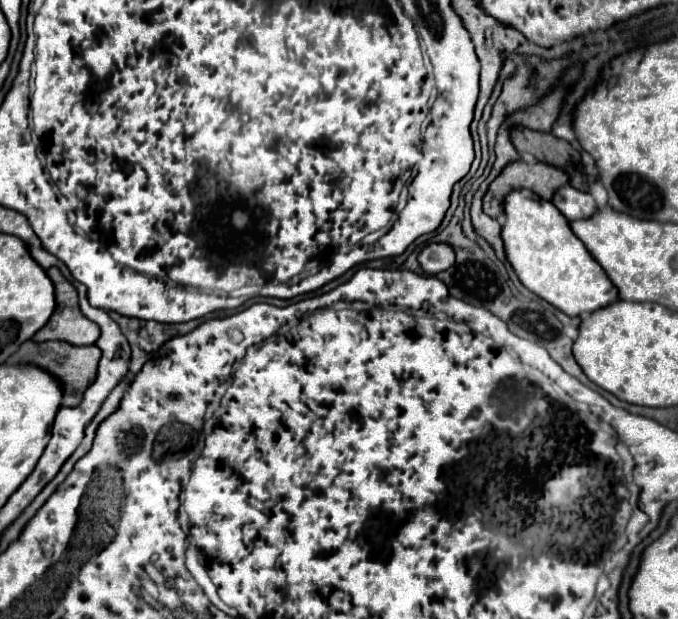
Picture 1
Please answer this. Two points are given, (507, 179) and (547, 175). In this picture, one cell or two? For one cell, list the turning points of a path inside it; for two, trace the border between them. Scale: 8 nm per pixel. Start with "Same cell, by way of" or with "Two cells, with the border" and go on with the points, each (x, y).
Same cell, by way of (527, 174)

